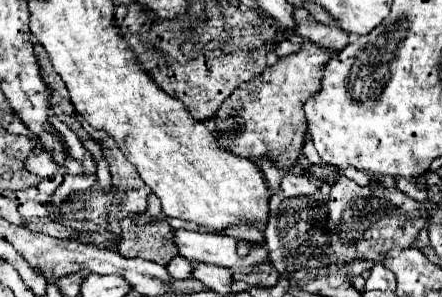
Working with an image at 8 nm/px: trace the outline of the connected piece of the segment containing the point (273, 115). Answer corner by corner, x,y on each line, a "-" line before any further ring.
303,41
301,49
289,57
283,57
275,65
267,67
257,79
243,83
223,105
219,107
219,143
227,151
247,157
251,161
259,161
263,157
275,161
275,165
283,171
299,159
307,119
303,113
303,105
309,97
319,93
323,65
333,57
333,53
317,43

